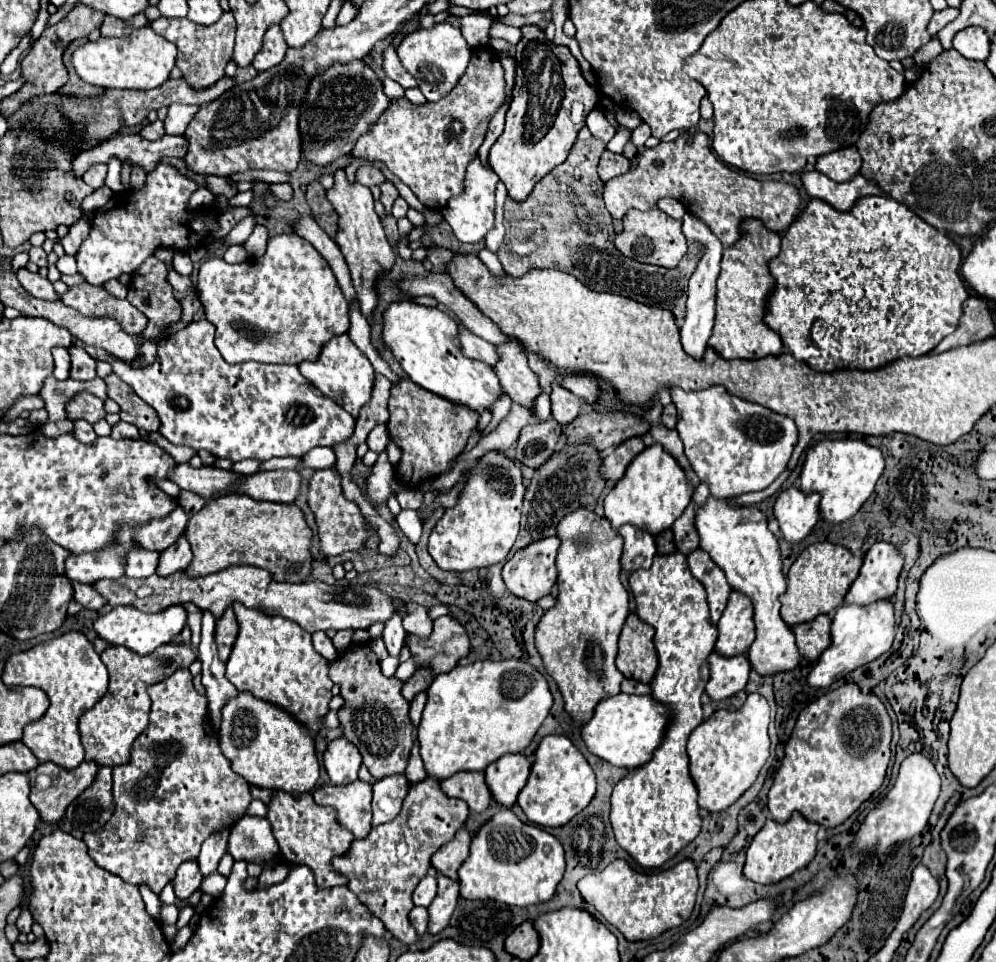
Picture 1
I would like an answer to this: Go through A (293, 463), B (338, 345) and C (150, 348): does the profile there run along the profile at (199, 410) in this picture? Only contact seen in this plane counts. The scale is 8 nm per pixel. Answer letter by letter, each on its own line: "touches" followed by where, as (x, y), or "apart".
A: touches (282, 457)
B: touches (324, 394)
C: touches (151, 362)

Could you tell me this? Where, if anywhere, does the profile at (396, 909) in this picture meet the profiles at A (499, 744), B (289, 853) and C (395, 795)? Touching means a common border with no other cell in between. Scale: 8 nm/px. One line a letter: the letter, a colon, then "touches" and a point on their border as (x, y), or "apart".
A: touches (450, 796)
B: touches (334, 867)
C: touches (400, 809)

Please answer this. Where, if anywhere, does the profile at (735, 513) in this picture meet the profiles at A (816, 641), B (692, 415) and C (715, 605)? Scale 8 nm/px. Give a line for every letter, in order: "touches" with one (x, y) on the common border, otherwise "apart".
A: touches (796, 643)
B: touches (718, 498)
C: touches (718, 566)

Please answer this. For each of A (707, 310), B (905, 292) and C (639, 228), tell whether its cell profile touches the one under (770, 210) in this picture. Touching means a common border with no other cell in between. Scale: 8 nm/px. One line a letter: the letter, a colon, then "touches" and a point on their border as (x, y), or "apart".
A: touches (708, 224)
B: touches (794, 219)
C: touches (639, 209)

